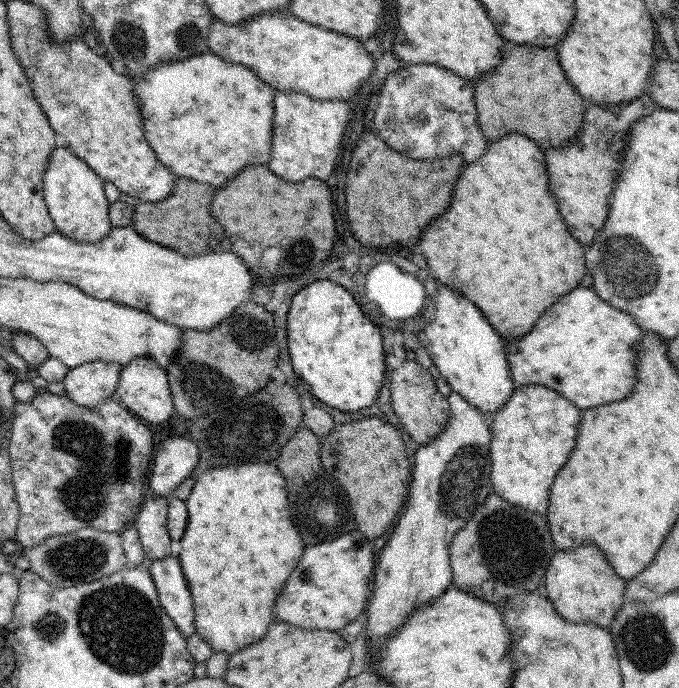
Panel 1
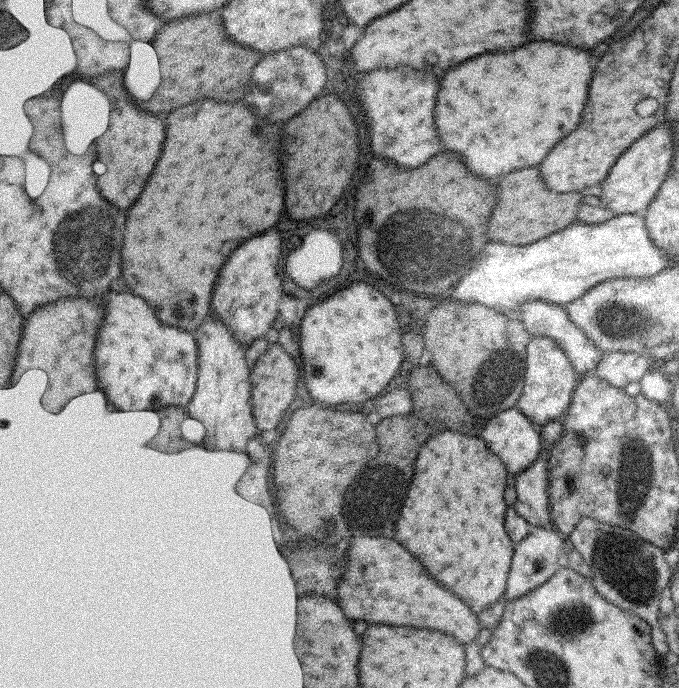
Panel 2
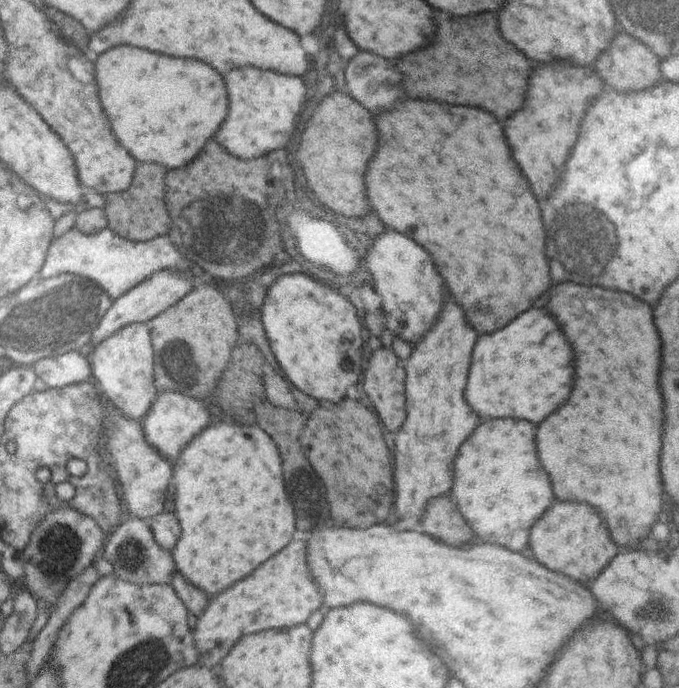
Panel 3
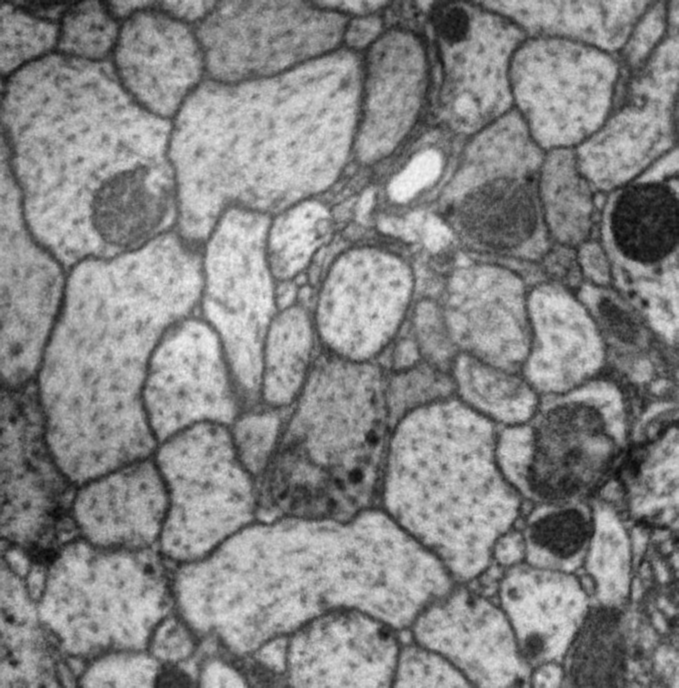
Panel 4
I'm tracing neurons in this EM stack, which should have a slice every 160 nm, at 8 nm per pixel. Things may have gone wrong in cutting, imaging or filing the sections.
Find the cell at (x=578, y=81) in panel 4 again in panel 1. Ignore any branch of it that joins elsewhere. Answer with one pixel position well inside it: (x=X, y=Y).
(x=207, y=119)

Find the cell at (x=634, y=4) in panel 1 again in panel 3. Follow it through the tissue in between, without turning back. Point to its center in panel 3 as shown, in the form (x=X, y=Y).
(x=560, y=15)

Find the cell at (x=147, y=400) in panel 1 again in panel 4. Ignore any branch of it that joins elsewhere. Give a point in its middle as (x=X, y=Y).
(x=569, y=347)

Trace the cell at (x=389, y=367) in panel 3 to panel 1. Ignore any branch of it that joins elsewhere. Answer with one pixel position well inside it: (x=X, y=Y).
(x=425, y=414)

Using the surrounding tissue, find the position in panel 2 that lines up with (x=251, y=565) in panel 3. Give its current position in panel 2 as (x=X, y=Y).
(x=438, y=566)

